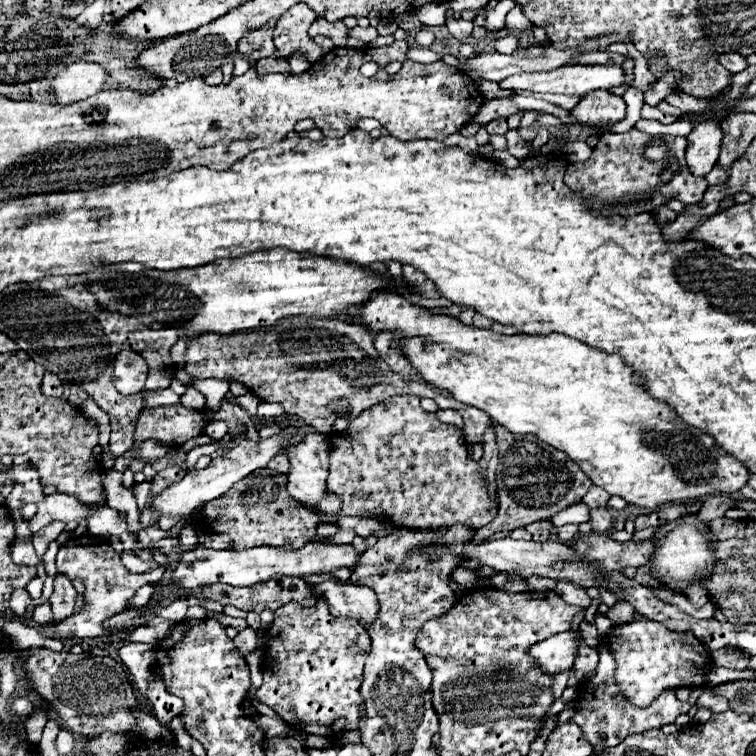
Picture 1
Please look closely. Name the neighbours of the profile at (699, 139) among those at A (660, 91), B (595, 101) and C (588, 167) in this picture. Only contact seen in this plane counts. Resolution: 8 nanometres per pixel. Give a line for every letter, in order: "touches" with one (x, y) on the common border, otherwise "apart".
A: apart
B: apart
C: touches (685, 162)

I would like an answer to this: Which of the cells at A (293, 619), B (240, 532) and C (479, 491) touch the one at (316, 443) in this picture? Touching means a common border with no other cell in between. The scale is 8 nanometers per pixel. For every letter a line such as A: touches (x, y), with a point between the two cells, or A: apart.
A: apart
B: touches (291, 495)
C: touches (327, 477)

